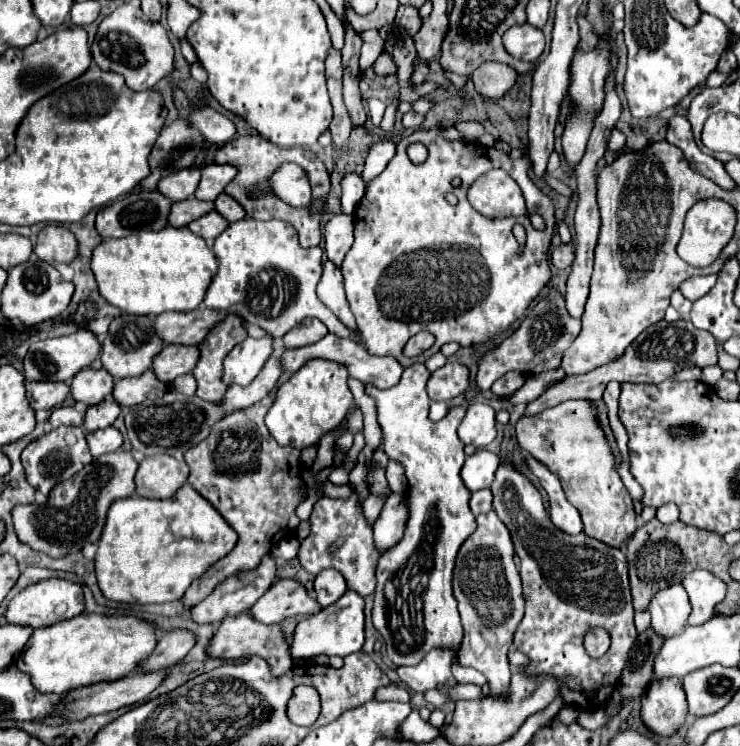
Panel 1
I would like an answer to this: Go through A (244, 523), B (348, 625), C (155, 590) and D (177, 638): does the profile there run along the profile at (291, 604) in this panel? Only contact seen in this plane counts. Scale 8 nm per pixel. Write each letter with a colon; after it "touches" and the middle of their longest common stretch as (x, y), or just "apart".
A: apart
B: touches (312, 614)
C: apart
D: apart

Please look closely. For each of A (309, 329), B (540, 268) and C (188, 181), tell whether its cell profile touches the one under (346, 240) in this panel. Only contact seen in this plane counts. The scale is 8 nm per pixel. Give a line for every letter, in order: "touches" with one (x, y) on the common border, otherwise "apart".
A: apart
B: touches (352, 242)
C: apart

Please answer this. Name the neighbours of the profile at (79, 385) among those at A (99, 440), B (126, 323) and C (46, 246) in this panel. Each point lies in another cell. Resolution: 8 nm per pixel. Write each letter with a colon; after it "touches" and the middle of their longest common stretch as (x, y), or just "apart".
A: apart
B: touches (108, 373)
C: apart

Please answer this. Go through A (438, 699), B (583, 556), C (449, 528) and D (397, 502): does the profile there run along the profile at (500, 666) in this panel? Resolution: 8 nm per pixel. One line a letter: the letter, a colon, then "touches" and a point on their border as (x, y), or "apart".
A: apart
B: touches (506, 527)
C: touches (451, 583)
D: apart

